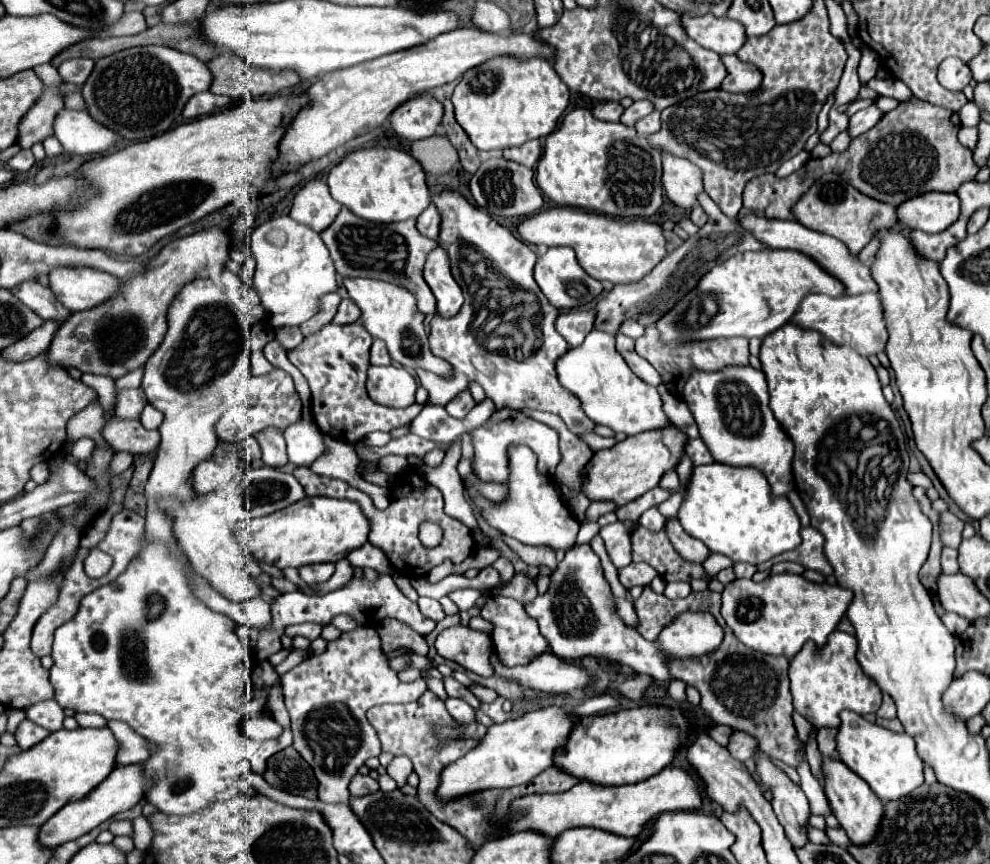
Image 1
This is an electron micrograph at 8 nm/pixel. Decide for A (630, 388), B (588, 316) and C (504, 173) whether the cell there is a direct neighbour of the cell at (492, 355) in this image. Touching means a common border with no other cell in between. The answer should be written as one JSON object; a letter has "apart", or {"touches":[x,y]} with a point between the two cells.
{"A":{"touches":[569,391]},"B":{"touches":[558,331]},"C":{"touches":[486,211]}}

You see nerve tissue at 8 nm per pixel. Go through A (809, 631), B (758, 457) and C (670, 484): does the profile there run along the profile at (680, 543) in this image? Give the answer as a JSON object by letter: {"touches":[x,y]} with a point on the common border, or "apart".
{"A":"apart","B":"apart","C":"apart"}

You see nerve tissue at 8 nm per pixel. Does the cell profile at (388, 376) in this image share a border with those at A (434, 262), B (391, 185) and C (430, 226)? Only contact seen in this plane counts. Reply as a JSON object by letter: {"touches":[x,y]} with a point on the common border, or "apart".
{"A":"apart","B":"apart","C":"apart"}

